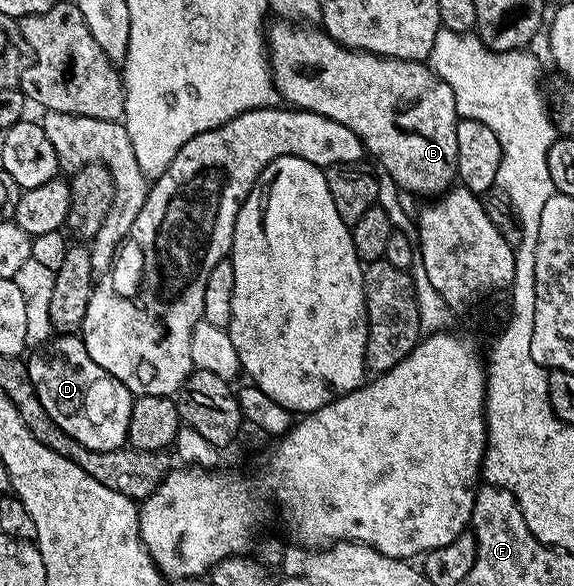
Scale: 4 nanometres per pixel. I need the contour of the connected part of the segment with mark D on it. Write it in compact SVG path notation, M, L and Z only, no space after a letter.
M62 333L51 337L47 343L29 352L30 359L25 360L28 377L32 377L34 392L40 397L40 405L48 409L52 421L68 433L80 445L93 451L115 451L128 443L128 421L132 417L132 405L136 396L127 389L116 377L112 377L92 357L88 357L88 349L81 337L74 333Z

